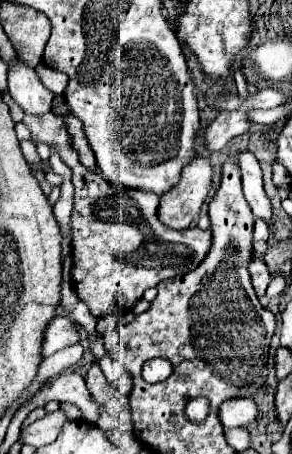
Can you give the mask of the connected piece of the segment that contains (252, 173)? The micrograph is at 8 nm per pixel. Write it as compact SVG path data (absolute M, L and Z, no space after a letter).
M241 151L239 155L239 169L241 169L241 179L243 179L243 191L245 199L257 219L263 219L269 225L269 231L273 231L273 211L271 211L271 201L265 195L263 189L263 179L261 179L261 167L255 159L253 153Z

